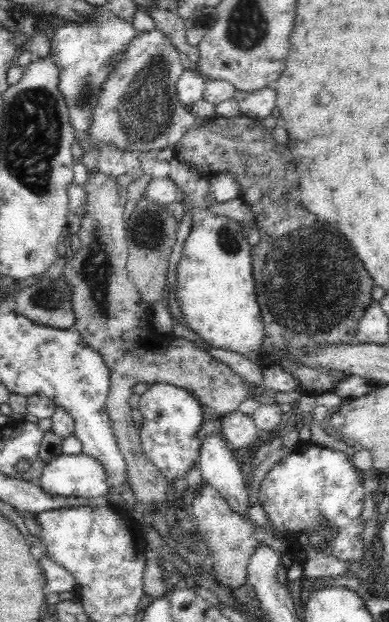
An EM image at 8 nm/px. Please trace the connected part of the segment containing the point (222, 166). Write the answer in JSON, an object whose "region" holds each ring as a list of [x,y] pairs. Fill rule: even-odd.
{"region":[[[241,114],[233,118],[215,116],[203,128],[191,128],[175,147],[178,160],[206,176],[231,172],[239,182],[241,197],[254,211],[260,233],[260,243],[252,247],[251,260],[255,264],[256,294],[265,325],[261,348],[270,360],[299,379],[307,394],[330,392],[337,379],[349,376],[298,366],[286,360],[286,352],[297,347],[314,349],[355,342],[358,322],[372,302],[373,278],[337,228],[321,222],[305,208],[301,214],[299,200],[295,200],[299,196],[297,164],[259,119]],[[303,266],[307,266],[307,280],[289,282]]]}

